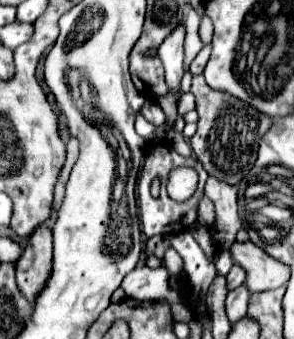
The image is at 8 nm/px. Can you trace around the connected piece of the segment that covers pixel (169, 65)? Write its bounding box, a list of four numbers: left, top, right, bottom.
[159,25,185,91]

